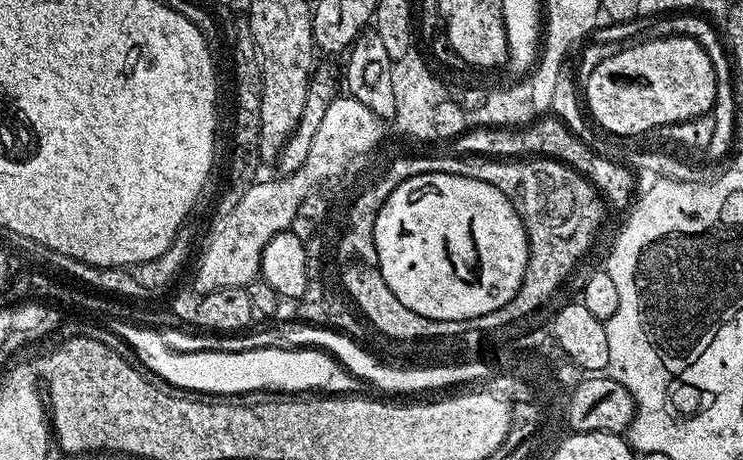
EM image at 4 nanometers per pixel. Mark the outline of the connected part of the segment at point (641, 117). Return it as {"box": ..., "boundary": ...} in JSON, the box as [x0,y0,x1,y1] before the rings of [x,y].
{"box":[582,36,716,137],"boundary":[[[684,36],[662,37],[657,40],[641,39],[641,44],[632,44],[629,48],[621,47],[613,57],[606,58],[600,66],[595,67],[587,83],[583,85],[582,96],[586,101],[587,111],[590,113],[591,119],[595,121],[599,127],[606,131],[612,131],[614,134],[639,137],[639,132],[648,132],[651,128],[659,128],[664,130],[676,123],[684,123],[690,119],[696,119],[699,116],[711,113],[716,107],[716,75],[714,74],[714,66],[710,62],[710,54],[706,54],[706,50],[694,38]]]}

